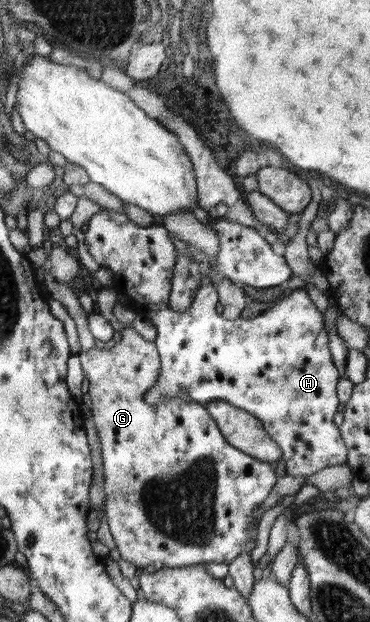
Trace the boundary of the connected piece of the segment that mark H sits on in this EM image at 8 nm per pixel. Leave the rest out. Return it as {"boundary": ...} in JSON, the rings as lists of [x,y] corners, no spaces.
{"boundary":[[[105,208],[87,223],[85,245],[100,267],[114,273],[113,283],[119,294],[128,297],[132,309],[141,313],[157,328],[154,341],[162,365],[159,377],[143,395],[149,405],[165,398],[177,398],[185,390],[191,400],[206,405],[213,400],[224,401],[254,415],[262,421],[269,437],[279,445],[285,461],[286,475],[309,477],[328,465],[343,465],[348,449],[344,444],[333,415],[339,409],[337,384],[339,371],[329,352],[329,337],[323,313],[329,308],[329,297],[311,282],[293,290],[271,309],[253,318],[225,318],[215,310],[218,291],[209,277],[202,277],[195,299],[185,311],[173,311],[168,306],[172,286],[172,269],[177,263],[177,251],[166,227],[154,223],[149,227],[135,225],[124,213]]]}

